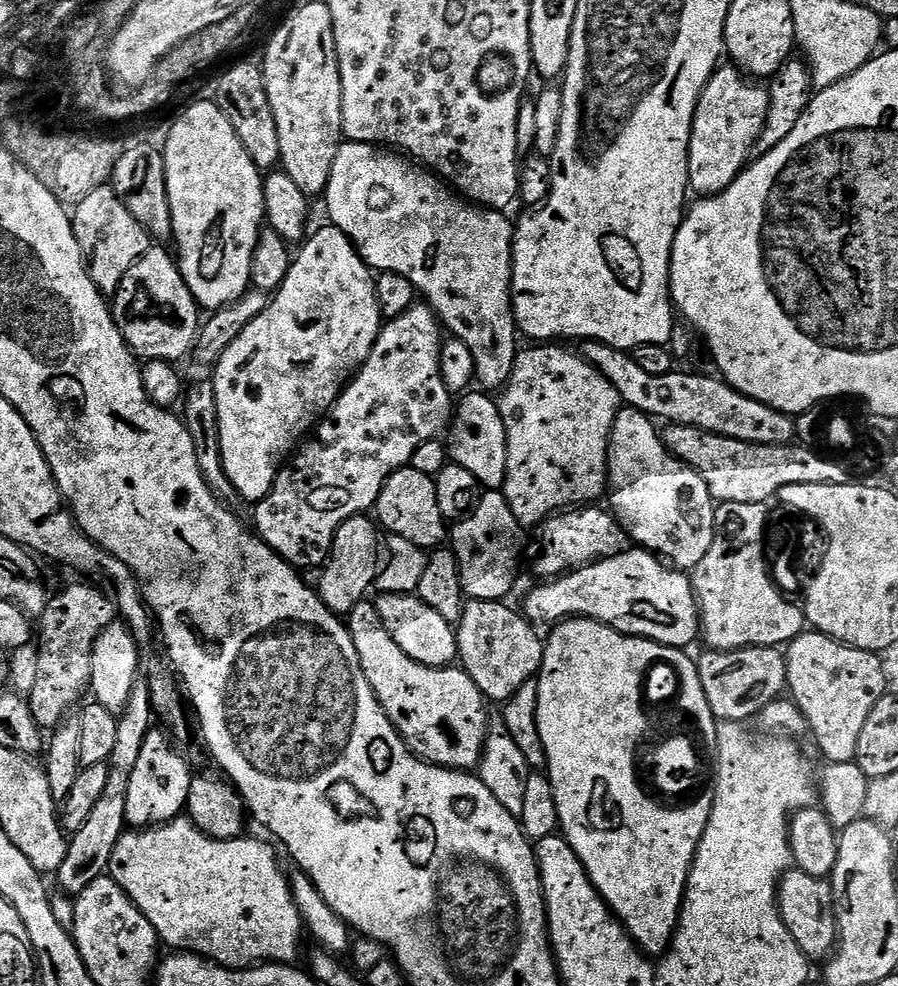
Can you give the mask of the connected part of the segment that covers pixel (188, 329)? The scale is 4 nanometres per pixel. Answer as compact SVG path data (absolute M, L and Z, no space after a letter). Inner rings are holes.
M165 247L149 248L138 262L134 262L134 266L130 266L130 270L126 270L126 278L122 278L110 304L122 338L130 351L144 362L177 362L183 356L185 359L191 353L202 327L202 309L182 278L177 257L162 248Z

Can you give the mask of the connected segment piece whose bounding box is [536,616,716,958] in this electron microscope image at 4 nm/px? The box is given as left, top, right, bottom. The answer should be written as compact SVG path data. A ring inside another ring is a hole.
M573 616L571 620L562 620L551 629L546 636L544 657L538 673L536 685L538 686L538 734L542 738L542 746L546 750L546 762L548 763L546 775L552 783L554 790L554 806L558 806L558 818L560 819L559 831L565 840L578 854L590 882L598 890L598 894L608 903L612 909L612 915L620 921L628 930L632 941L641 952L652 958L663 957L668 951L677 928L680 927L680 908L684 904L684 892L688 888L688 875L692 869L692 863L696 857L698 846L702 842L702 834L706 834L706 822L710 822L710 810L714 806L714 794L716 793L716 761L708 760L708 732L704 732L704 724L700 724L700 716L692 716L692 724L696 724L696 748L689 748L687 752L679 752L679 759L686 759L687 772L682 770L672 783L666 782L667 771L660 768L640 768L640 775L634 771L634 749L636 740L640 740L640 732L648 732L648 724L644 724L644 712L642 710L642 673L644 668L652 665L652 660L660 660L660 664L668 664L668 655L663 644L653 640L641 640L629 638L616 632L610 626L600 624L597 620L588 620L585 616Z

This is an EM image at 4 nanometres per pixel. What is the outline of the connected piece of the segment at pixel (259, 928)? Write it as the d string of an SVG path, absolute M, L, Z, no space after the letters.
M177 818L168 821L167 824L143 830L125 831L124 837L118 842L118 846L114 846L114 854L108 864L108 872L112 880L118 882L118 886L122 886L122 890L132 899L134 906L138 906L138 910L142 910L142 914L146 914L146 922L150 922L150 926L154 926L161 945L168 947L169 944L172 950L179 950L184 954L203 956L204 959L211 960L213 964L219 964L221 968L231 968L233 970L251 968L265 962L291 965L295 961L292 959L300 952L300 932L302 936L306 925L301 919L298 906L292 897L289 873L287 871L284 873L280 869L280 860L276 857L275 850L270 845L263 844L260 840L247 840L247 838L215 840L207 836L202 830L198 830L198 826L194 826L192 820Z

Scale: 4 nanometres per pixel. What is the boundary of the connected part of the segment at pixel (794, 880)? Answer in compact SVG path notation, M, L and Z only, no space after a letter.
M789 870L779 882L778 899L782 922L786 922L786 930L790 930L794 942L798 942L809 961L823 961L831 957L838 944L836 907L832 901L831 883L825 878L814 878L799 870Z

